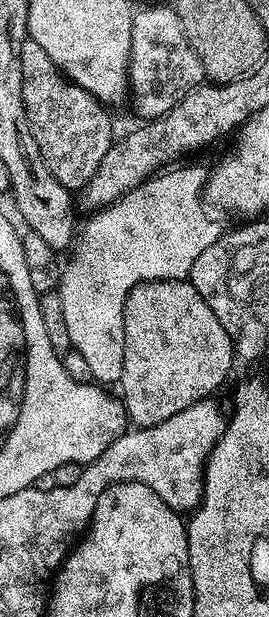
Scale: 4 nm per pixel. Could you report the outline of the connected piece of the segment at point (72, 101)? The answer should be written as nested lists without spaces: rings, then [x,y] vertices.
[[[30,37],[21,45],[21,81],[29,129],[49,173],[68,189],[86,188],[113,142],[108,112],[59,71],[45,49]]]

